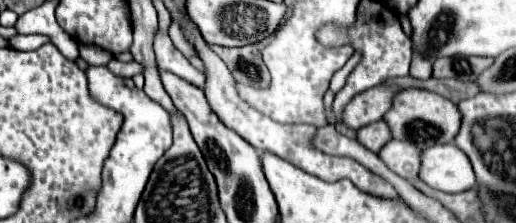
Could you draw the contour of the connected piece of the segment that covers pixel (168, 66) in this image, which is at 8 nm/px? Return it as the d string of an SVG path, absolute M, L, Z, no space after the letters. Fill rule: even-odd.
M158 32L158 36L154 38L154 52L156 52L156 64L158 70L168 70L180 78L184 78L186 82L198 86L204 90L206 84L206 76L204 72L200 72L198 68L194 68L186 56L174 48L170 36L164 36Z

